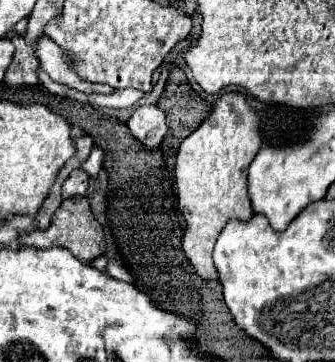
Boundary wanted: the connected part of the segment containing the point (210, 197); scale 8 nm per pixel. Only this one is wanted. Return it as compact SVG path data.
M238 92L222 94L200 128L180 144L176 158L176 190L178 208L188 230L182 236L182 250L196 272L206 280L218 280L212 250L226 222L246 222L254 214L246 192L246 176L260 146L260 116Z

